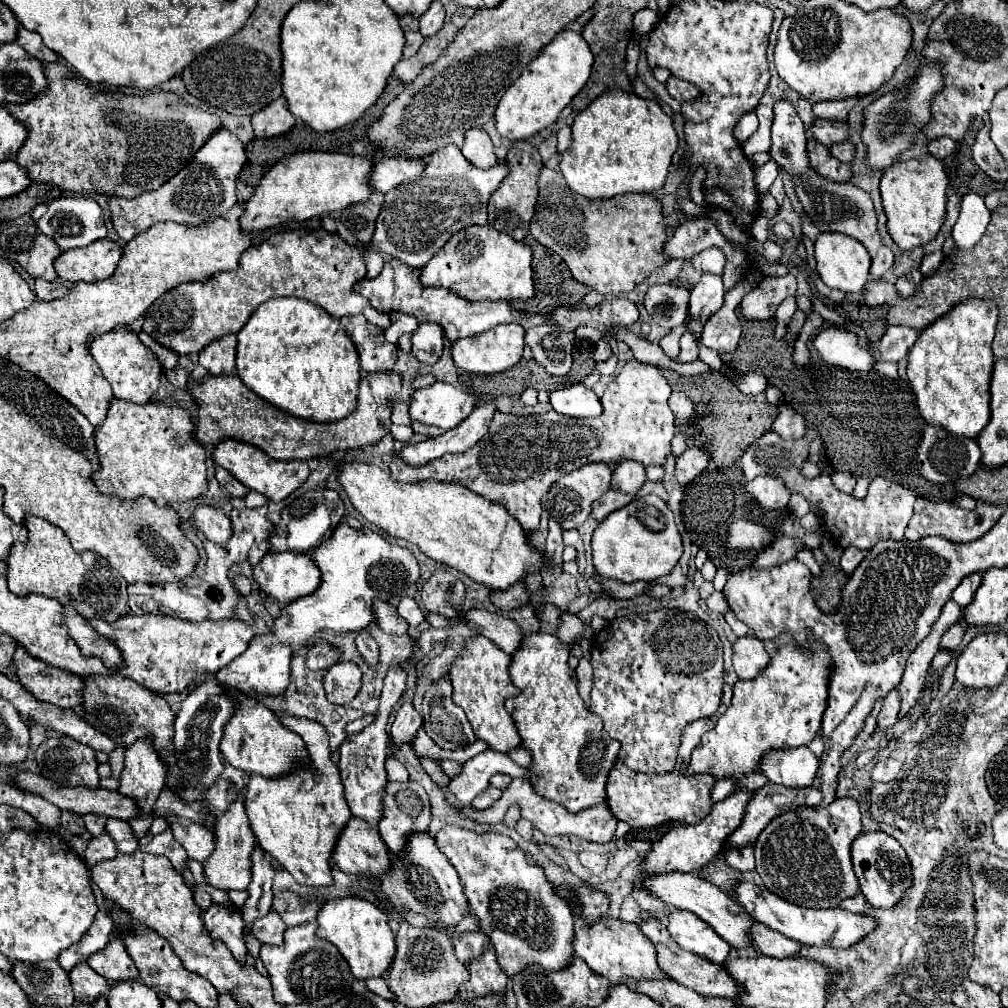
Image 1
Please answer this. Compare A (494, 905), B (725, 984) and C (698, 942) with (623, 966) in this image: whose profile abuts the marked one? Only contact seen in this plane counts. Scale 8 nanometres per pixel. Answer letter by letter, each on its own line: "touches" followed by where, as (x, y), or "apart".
A: touches (573, 933)
B: touches (653, 949)
C: apart

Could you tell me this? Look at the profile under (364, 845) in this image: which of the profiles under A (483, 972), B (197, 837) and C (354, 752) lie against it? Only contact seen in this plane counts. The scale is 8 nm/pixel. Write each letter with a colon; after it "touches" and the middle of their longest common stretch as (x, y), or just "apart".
A: apart
B: apart
C: touches (365, 820)

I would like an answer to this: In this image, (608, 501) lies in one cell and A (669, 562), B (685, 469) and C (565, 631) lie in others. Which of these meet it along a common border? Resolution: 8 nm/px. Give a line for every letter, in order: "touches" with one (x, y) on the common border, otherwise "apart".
A: touches (616, 509)
B: apart
C: apart

